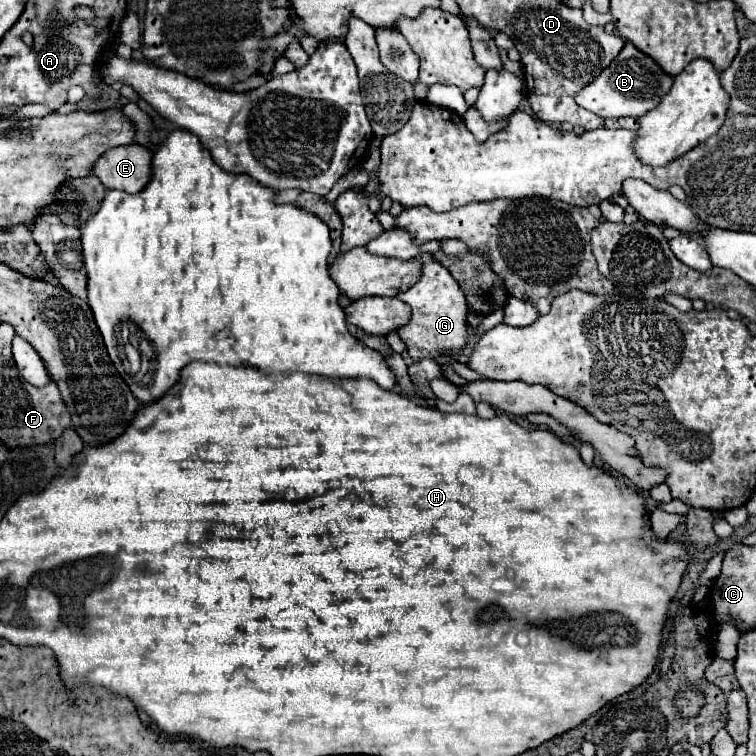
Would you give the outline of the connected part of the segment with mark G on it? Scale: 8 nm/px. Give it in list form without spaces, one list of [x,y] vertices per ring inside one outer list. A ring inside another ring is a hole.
[[[417,255],[415,257],[421,263],[421,277],[419,281],[407,289],[401,291],[397,297],[405,301],[411,309],[411,321],[405,327],[399,327],[397,333],[407,345],[409,355],[419,361],[423,357],[435,357],[443,353],[445,349],[461,349],[467,343],[467,301],[463,291],[459,289],[459,283],[451,277],[451,273],[431,255]]]

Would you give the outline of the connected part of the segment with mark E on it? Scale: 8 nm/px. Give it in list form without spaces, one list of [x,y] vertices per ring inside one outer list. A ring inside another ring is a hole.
[[[139,143],[113,147],[93,163],[91,173],[97,175],[107,189],[137,193],[149,183],[151,157],[153,153]]]

